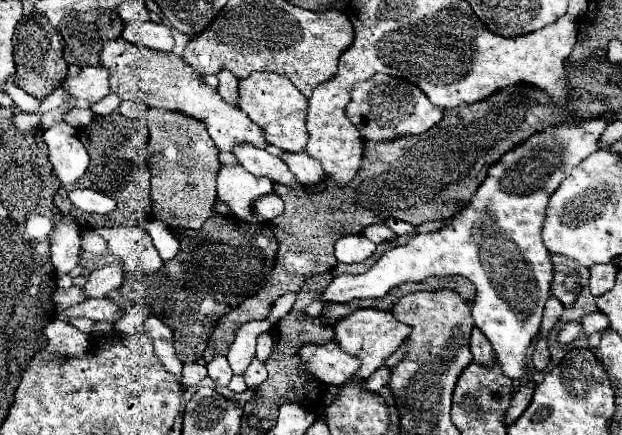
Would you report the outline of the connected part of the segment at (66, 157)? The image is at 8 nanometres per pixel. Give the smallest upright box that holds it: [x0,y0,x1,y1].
[44,121,88,186]

